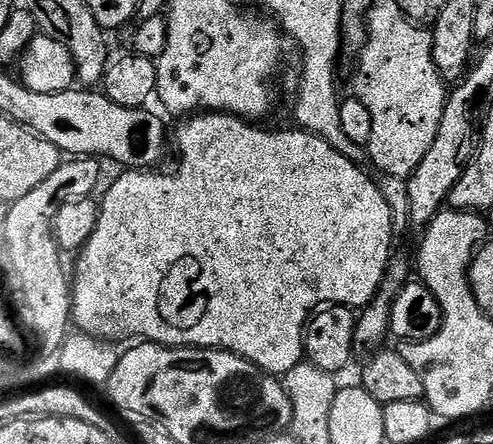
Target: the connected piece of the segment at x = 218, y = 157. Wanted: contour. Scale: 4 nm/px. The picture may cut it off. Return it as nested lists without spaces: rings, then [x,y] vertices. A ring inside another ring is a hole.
[[[202,113],[189,116],[185,121],[188,122],[177,133],[174,133],[174,149],[180,152],[180,162],[177,163],[176,170],[173,173],[160,173],[161,171],[145,171],[143,169],[121,172],[121,177],[105,191],[104,202],[102,200],[99,202],[97,225],[94,227],[93,234],[89,237],[89,241],[78,253],[80,262],[76,265],[76,277],[74,273],[74,280],[71,282],[72,320],[75,328],[81,333],[88,333],[90,336],[99,339],[108,339],[106,337],[136,337],[132,339],[143,339],[153,345],[187,347],[189,349],[224,349],[228,353],[237,353],[239,357],[246,358],[247,361],[257,365],[262,371],[273,375],[285,375],[305,360],[304,347],[300,344],[300,327],[304,323],[305,314],[308,313],[309,309],[312,309],[313,305],[316,305],[317,301],[351,302],[354,305],[354,310],[359,311],[376,298],[376,293],[380,290],[380,284],[384,282],[384,276],[394,257],[394,254],[392,254],[392,209],[388,206],[383,191],[363,173],[365,170],[361,166],[354,164],[350,159],[346,159],[346,155],[342,155],[334,147],[330,147],[330,143],[326,143],[326,139],[308,133],[302,128],[263,129],[260,126],[263,124],[253,123],[243,117],[235,117],[233,113]]]

